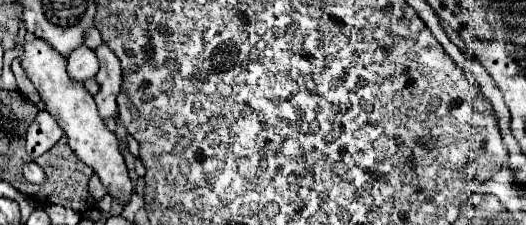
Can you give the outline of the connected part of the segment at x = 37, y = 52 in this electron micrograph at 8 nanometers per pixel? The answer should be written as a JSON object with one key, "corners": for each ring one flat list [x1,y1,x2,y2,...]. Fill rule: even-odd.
{"corners":[[33,37,33,39,23,41,23,53,19,55,19,61,23,63,27,77,39,91,41,101,45,103,45,109,57,119,57,123,69,137,69,147,75,151,75,155,83,163,93,167,93,171,99,175,101,183,107,187,107,191,113,197,127,203,131,197,131,191,133,191,133,183,129,179,125,159,119,151,117,137,115,137,115,133,111,133,107,129,105,121,101,121,93,95,89,95,85,85,67,75,67,59,63,59,63,55,59,55,59,51,55,51,51,47,51,43,43,41,39,37]]}

